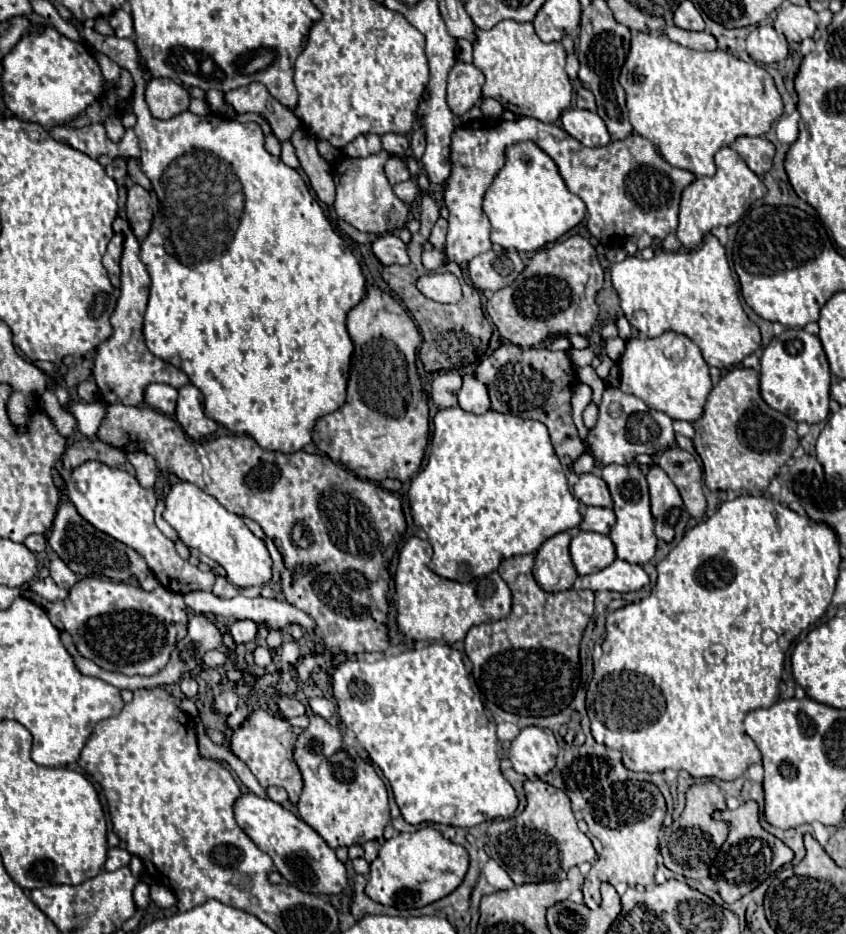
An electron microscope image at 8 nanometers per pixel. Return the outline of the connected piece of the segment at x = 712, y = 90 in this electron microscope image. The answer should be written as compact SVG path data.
M636 33L632 37L632 47L630 47L630 53L628 53L628 59L624 63L624 69L620 71L620 83L624 85L626 89L626 97L628 97L628 111L630 111L630 123L634 127L634 131L646 139L650 139L654 143L654 147L658 149L658 153L674 167L680 167L680 169L688 169L692 171L694 175L698 177L704 177L704 175L714 175L716 173L716 167L714 167L714 155L718 149L730 145L736 137L740 135L748 135L748 137L760 137L760 135L766 135L772 127L772 121L776 121L780 115L782 115L782 99L780 99L780 93L776 91L776 85L772 81L772 77L762 69L758 67L756 63L744 63L740 61L738 57L732 57L728 53L724 53L722 49L718 51L694 51L694 49L686 49L674 41L670 41L666 35L652 35L652 33Z

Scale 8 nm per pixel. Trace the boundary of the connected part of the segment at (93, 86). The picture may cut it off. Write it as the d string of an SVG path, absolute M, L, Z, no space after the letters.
M48 27L24 35L4 57L4 103L22 121L56 127L80 115L92 101L104 93L104 77L98 61L76 41L68 41L56 29Z

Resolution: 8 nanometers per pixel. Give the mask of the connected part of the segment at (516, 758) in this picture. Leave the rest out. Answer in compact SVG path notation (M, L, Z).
M524 727L508 751L512 767L526 777L546 775L554 767L556 755L558 743L554 739L554 733L540 727Z

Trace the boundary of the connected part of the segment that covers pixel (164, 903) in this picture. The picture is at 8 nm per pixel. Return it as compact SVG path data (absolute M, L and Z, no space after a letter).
M158 883L150 885L150 897L152 897L152 901L154 901L158 907L162 907L162 909L168 909L168 907L176 905L174 893L172 893L168 887L158 885Z

